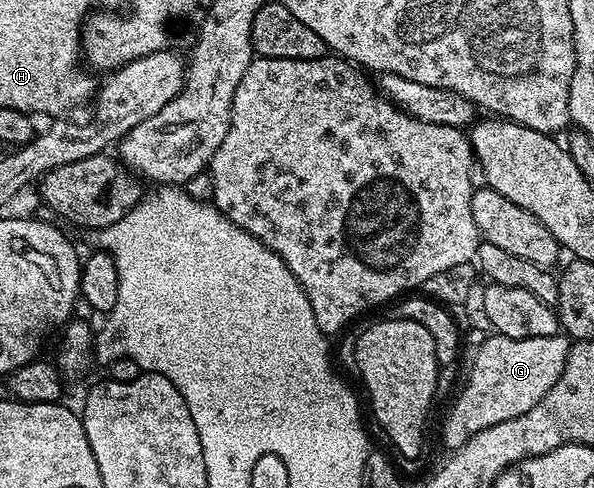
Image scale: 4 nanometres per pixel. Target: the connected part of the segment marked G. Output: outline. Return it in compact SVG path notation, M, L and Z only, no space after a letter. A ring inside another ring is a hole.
M561 332L540 339L508 339L490 335L470 365L466 386L457 390L454 406L442 421L442 441L447 450L458 449L472 439L472 435L488 427L496 427L496 423L504 423L524 415L524 411L532 411L532 407L536 407L536 403L556 387L556 379L562 377L571 344L570 337Z

